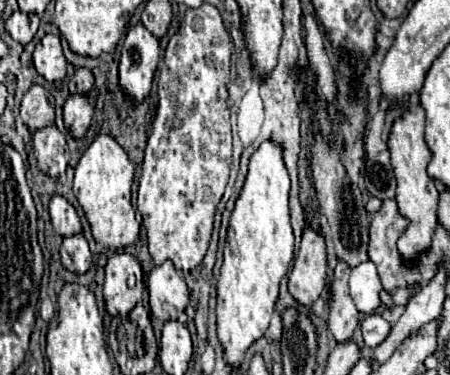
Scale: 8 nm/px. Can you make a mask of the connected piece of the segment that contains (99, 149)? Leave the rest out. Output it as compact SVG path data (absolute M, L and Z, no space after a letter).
M105 133L95 137L95 141L89 145L75 167L73 193L85 211L95 241L101 243L105 249L129 247L139 237L139 223L131 205L133 173L135 167L129 161L125 149L111 135Z

